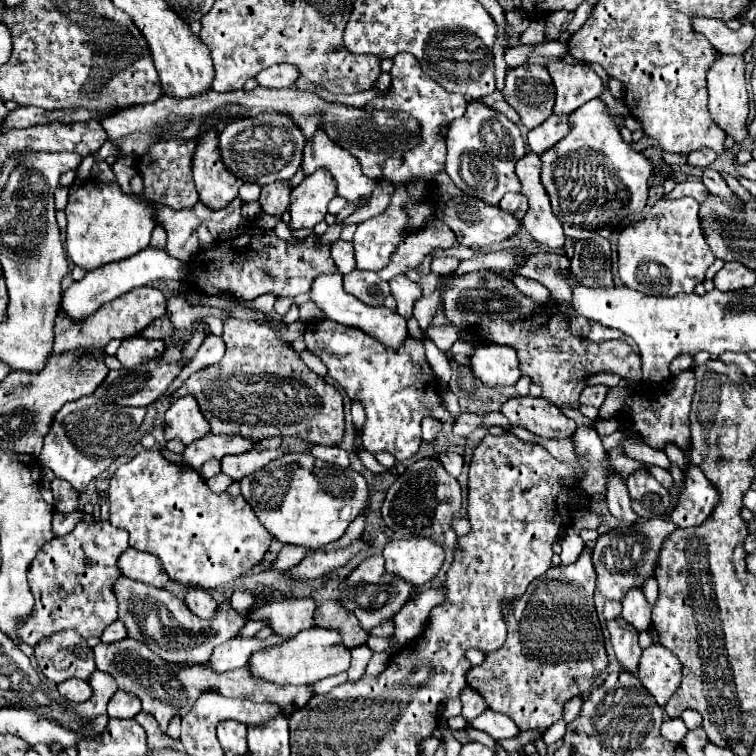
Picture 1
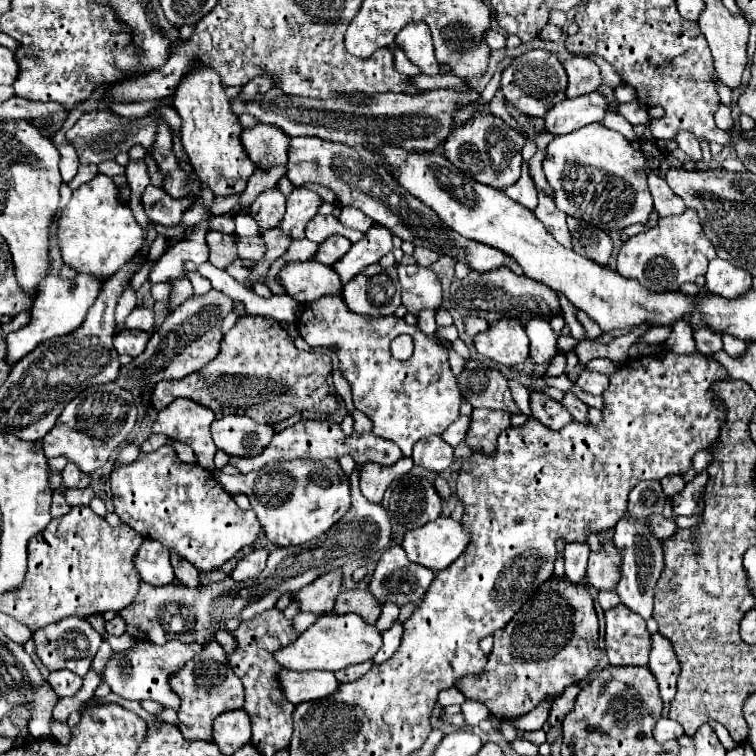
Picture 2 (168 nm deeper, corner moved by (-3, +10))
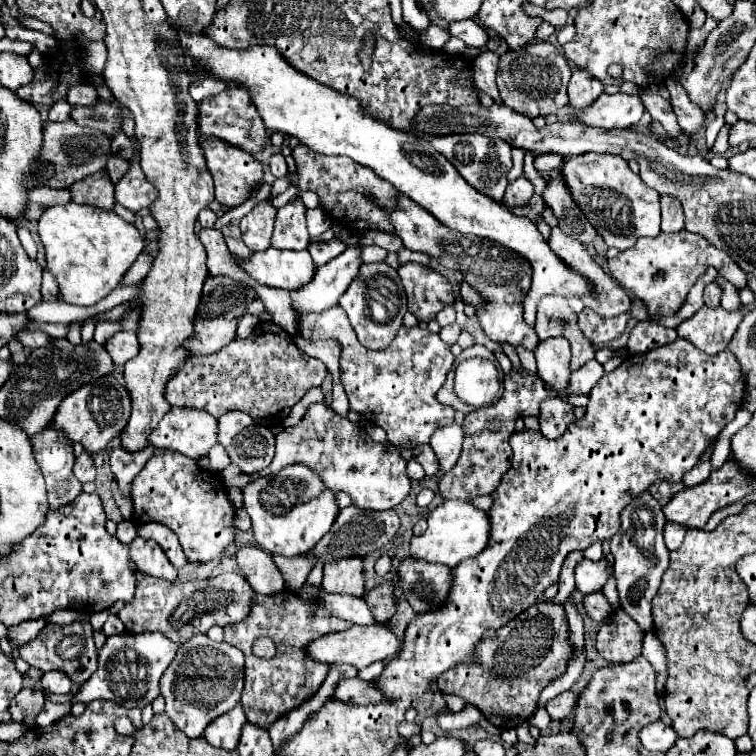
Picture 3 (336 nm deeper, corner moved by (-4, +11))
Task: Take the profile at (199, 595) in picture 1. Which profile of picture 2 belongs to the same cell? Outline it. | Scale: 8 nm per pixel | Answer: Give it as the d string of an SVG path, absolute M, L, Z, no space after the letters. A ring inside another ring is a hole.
M172 554L170 558L172 558L174 574L176 574L176 578L178 578L180 584L190 586L190 588L200 588L200 586L202 586L202 584L200 584L200 572L198 572L190 562L178 558L176 554Z

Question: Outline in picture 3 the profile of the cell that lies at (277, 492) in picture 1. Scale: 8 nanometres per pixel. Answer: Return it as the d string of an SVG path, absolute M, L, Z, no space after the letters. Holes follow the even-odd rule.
M301 463L289 465L283 471L261 477L253 483L249 483L243 489L245 495L245 511L249 513L253 521L253 535L257 545L275 555L285 555L285 557L297 557L309 553L321 537L331 529L339 507L335 503L335 495L331 489L311 473Z

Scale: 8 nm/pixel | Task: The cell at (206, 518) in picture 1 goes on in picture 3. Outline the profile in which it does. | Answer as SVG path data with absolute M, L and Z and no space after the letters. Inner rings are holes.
M155 449L153 457L133 479L131 497L133 521L137 525L157 521L169 527L179 537L183 553L189 561L211 561L219 557L223 549L233 541L235 507L227 499L225 485L219 477L211 473L205 473L203 477L203 469L181 453L171 453L169 449Z

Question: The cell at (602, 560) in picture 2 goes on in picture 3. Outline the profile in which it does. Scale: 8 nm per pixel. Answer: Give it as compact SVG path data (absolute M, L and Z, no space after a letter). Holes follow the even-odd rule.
M581 559L575 567L575 585L583 595L595 593L595 591L603 589L603 585L607 583L611 573L613 573L613 569L605 559L601 559L597 563L589 561L589 559Z

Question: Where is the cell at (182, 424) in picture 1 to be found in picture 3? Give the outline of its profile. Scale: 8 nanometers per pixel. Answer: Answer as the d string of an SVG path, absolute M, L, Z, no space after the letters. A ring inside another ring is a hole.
M173 407L161 421L159 425L153 429L151 433L151 445L153 447L161 447L161 449L171 449L177 451L181 455L191 457L193 461L207 457L209 449L217 443L217 419L211 417L205 411L197 411L197 409L177 409Z

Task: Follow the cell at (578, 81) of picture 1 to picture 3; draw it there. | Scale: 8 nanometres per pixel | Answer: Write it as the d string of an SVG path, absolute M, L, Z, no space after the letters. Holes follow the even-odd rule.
M577 69L569 81L569 103L575 109L587 109L603 93L603 83L585 69Z

